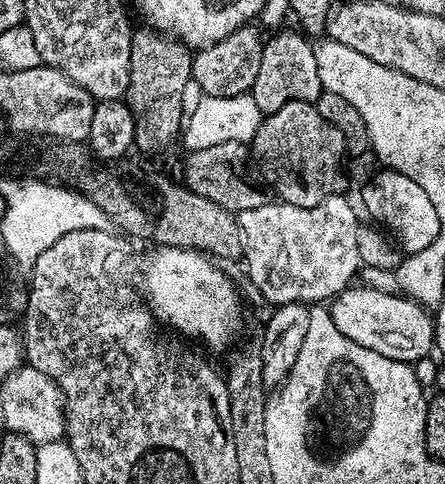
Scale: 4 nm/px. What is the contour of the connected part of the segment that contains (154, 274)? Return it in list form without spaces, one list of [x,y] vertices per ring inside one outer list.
[[[167,247],[157,252],[148,264],[148,296],[146,292],[146,303],[153,316],[181,337],[193,336],[212,348],[226,347],[239,334],[240,319],[246,311],[234,280],[232,284],[219,268],[221,265],[203,252]]]

